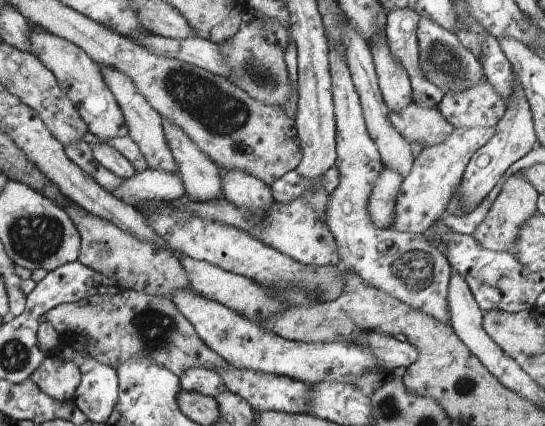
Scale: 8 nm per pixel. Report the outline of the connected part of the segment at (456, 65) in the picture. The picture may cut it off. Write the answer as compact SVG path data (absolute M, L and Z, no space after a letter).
M420 18L416 28L416 38L419 38L420 55L423 75L428 82L439 88L444 94L448 92L462 92L472 88L474 84L486 82L481 61L460 44L460 40L453 32L436 24L432 18Z

